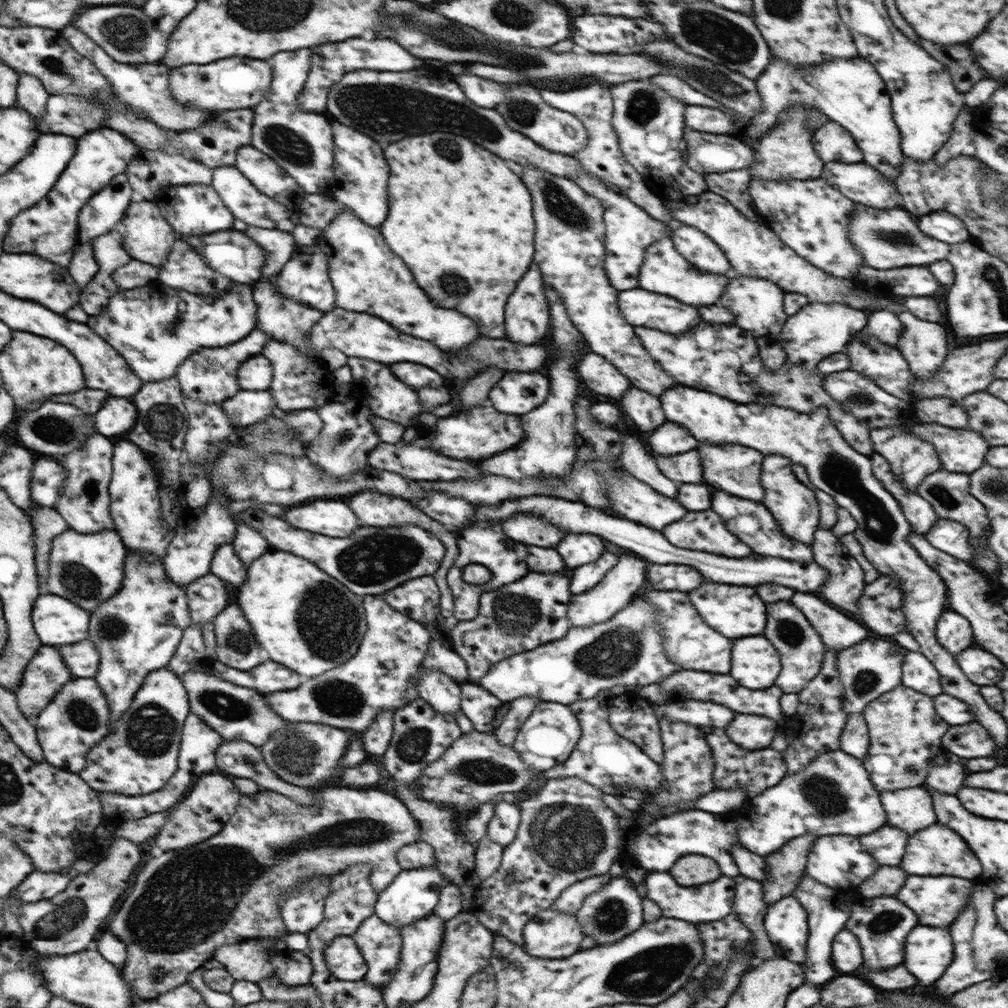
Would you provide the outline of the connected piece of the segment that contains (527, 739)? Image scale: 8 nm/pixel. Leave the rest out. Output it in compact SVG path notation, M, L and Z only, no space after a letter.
M541 701L522 723L522 726L518 728L513 747L528 767L545 772L562 764L570 756L580 737L580 723L568 706L562 706L556 702Z

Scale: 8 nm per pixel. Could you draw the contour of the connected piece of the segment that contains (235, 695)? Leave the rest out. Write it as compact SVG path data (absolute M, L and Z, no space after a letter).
M202 663L180 675L180 678L189 693L192 712L198 715L210 728L222 735L225 740L239 738L260 747L270 740L270 736L276 730L284 730L288 726L288 721L268 706L268 702L262 694L256 694L250 688L220 680L218 676L206 674Z

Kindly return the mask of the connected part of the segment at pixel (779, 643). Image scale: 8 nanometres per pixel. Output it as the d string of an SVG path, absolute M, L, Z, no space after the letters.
M776 602L766 606L768 606L768 622L764 636L770 638L770 642L782 656L782 672L776 680L776 686L784 693L799 693L820 672L828 648L796 606L792 606L790 602Z

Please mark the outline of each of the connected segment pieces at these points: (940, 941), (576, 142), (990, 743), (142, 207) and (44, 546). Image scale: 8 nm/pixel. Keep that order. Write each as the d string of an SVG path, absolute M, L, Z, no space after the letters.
M916 926L906 938L904 966L918 980L918 986L928 986L938 980L952 962L954 948L948 930L932 926Z
M534 83L512 84L508 85L508 88L510 88L508 96L504 98L502 104L496 106L496 110L506 120L506 124L510 128L525 134L549 152L575 156L584 151L586 144L588 144L588 133L586 133L586 127L582 121L573 114L555 109L544 102L542 96L538 94L538 90L534 90Z
M978 722L966 726L952 726L952 728L949 726L941 741L946 752L962 758L990 756L996 750L992 736Z
M136 197L129 206L124 220L120 224L123 233L123 247L126 252L137 261L151 264L160 268L166 261L166 257L172 251L172 243L178 238L178 234L170 226L170 223L162 216L159 205L155 201L146 201Z
M36 504L36 507L28 508L25 512L33 519L40 591L42 595L48 594L46 580L48 580L48 560L50 560L52 540L58 534L62 534L64 530L68 530L69 524L55 508L50 508L50 506Z

